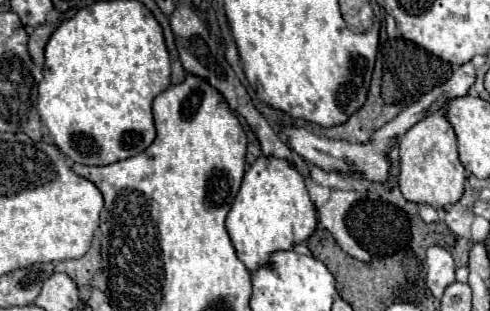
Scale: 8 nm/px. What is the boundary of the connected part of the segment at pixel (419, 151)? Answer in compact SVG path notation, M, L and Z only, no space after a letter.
M445 109L429 113L421 121L417 121L399 139L399 153L401 153L399 187L407 201L429 203L441 209L461 199L461 193L465 189L465 169L459 161L457 137L445 115Z

